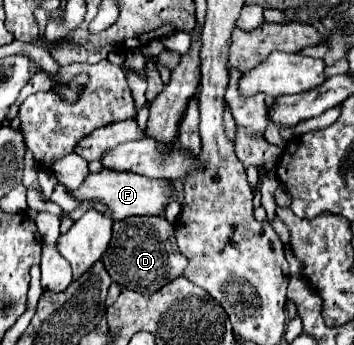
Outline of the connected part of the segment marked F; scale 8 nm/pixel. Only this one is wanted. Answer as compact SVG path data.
M101 170L97 174L89 174L83 186L71 192L77 200L103 200L107 208L113 212L113 220L123 220L129 216L163 216L167 204L175 196L175 186L171 180L153 180L135 172L117 172L117 170Z

